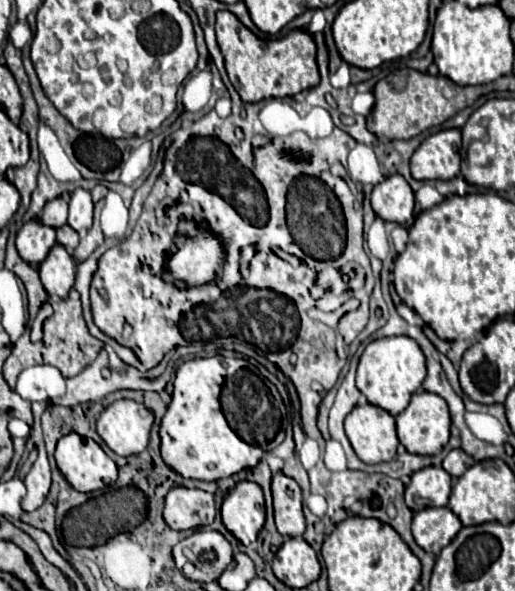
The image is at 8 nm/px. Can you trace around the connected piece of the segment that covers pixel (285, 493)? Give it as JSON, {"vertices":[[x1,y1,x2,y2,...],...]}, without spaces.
{"vertices":[[272,475,272,497,274,497,274,519,278,533,284,537,302,537,306,529,302,513,302,491,300,485,284,475]]}

